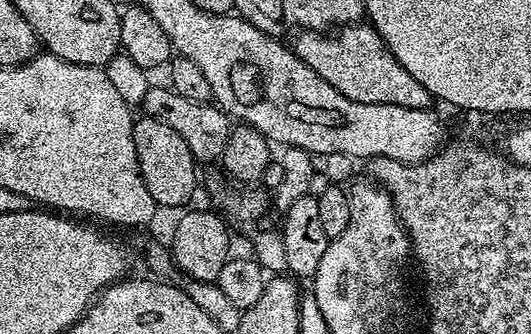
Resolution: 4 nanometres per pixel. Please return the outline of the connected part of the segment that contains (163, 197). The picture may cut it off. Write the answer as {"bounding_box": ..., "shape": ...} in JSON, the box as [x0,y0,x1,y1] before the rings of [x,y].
{"bounding_box":[132,116,198,208],"shape":[[[140,116],[132,123],[134,132],[134,152],[138,156],[138,168],[142,172],[142,180],[154,196],[157,206],[170,205],[184,208],[191,203],[194,190],[198,185],[196,157],[190,152],[186,140],[170,128],[170,124],[162,124],[162,120],[154,120]]]}

